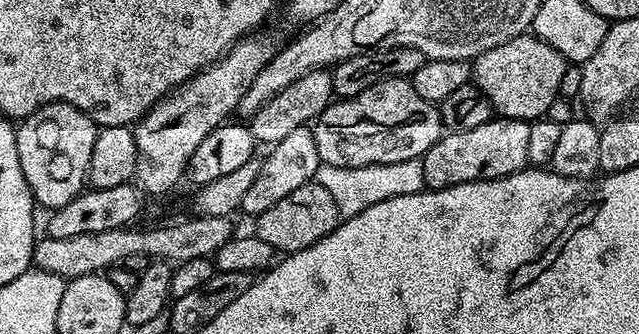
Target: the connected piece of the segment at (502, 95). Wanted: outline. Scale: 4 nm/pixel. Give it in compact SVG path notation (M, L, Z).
M534 33L518 34L497 48L489 48L473 59L473 85L486 96L492 111L501 118L531 122L546 115L549 104L559 97L561 76L565 76L567 59Z

